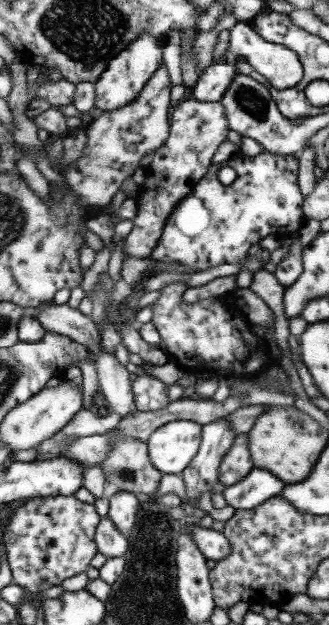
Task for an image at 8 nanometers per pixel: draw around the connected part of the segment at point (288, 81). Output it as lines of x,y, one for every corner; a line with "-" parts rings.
238,23
226,31
228,35
228,51
224,57
220,57
214,65
206,67
200,75
198,75
198,81
196,85
192,87
192,97
200,103
218,103
222,99
222,95
226,93
226,89
230,87
230,83
236,79
238,75
238,59
242,57
250,67
254,67
256,73
260,73
268,83
270,87
276,87
276,89
290,89
290,87
296,87
300,81
302,81
302,75
304,75
304,67
302,63
298,61
298,55
292,53
288,47
284,45
276,45
276,43
268,43
264,41
248,23

